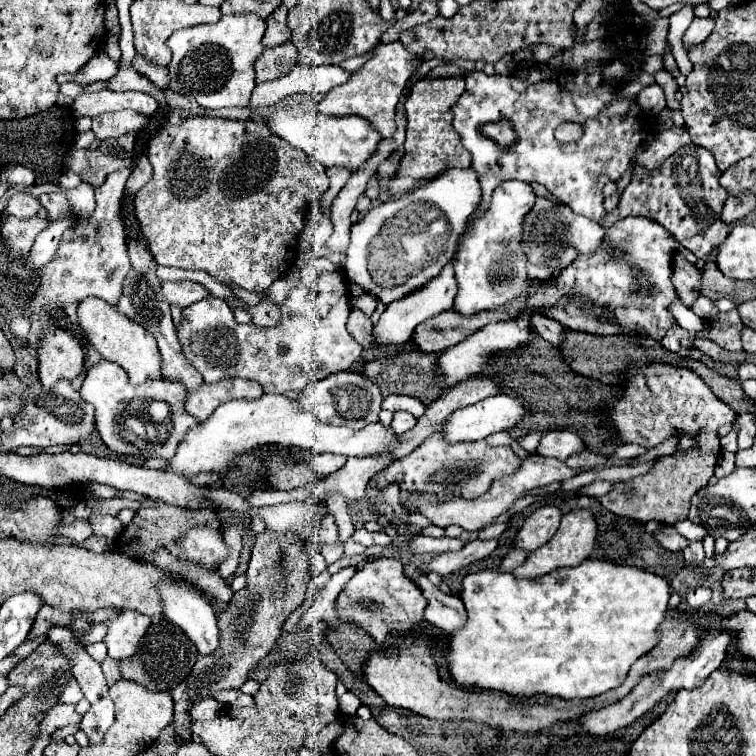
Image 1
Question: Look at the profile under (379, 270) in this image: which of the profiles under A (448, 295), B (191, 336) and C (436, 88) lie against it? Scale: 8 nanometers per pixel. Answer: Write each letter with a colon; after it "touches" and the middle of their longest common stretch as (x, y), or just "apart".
A: touches (423, 285)
B: touches (344, 274)
C: touches (433, 179)

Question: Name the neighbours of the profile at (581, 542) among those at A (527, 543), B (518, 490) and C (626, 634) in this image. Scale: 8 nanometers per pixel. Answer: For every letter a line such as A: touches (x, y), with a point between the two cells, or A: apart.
A: touches (551, 537)
B: apart
C: touches (548, 572)

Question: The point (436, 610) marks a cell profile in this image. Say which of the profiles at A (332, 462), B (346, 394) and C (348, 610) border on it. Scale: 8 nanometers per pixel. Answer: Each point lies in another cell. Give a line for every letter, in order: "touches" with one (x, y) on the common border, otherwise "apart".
A: apart
B: apart
C: touches (419, 588)

